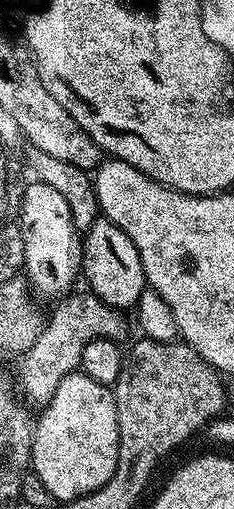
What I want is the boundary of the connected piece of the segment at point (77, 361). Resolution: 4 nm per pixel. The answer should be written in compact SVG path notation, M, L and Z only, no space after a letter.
M88 290L72 292L73 291L70 291L68 294L65 294L70 294L70 296L63 297L62 300L54 306L53 313L48 313L39 338L37 338L35 344L20 357L21 388L33 400L47 402L50 397L53 396L61 379L64 378L68 372L76 372L80 369L83 346L87 346L87 342L91 342L92 340L115 340L125 342L130 339L129 324L131 328L131 320L130 317L129 320L125 317L128 315L126 315L122 309L107 306L107 302L103 302L98 296L93 295L93 293Z

